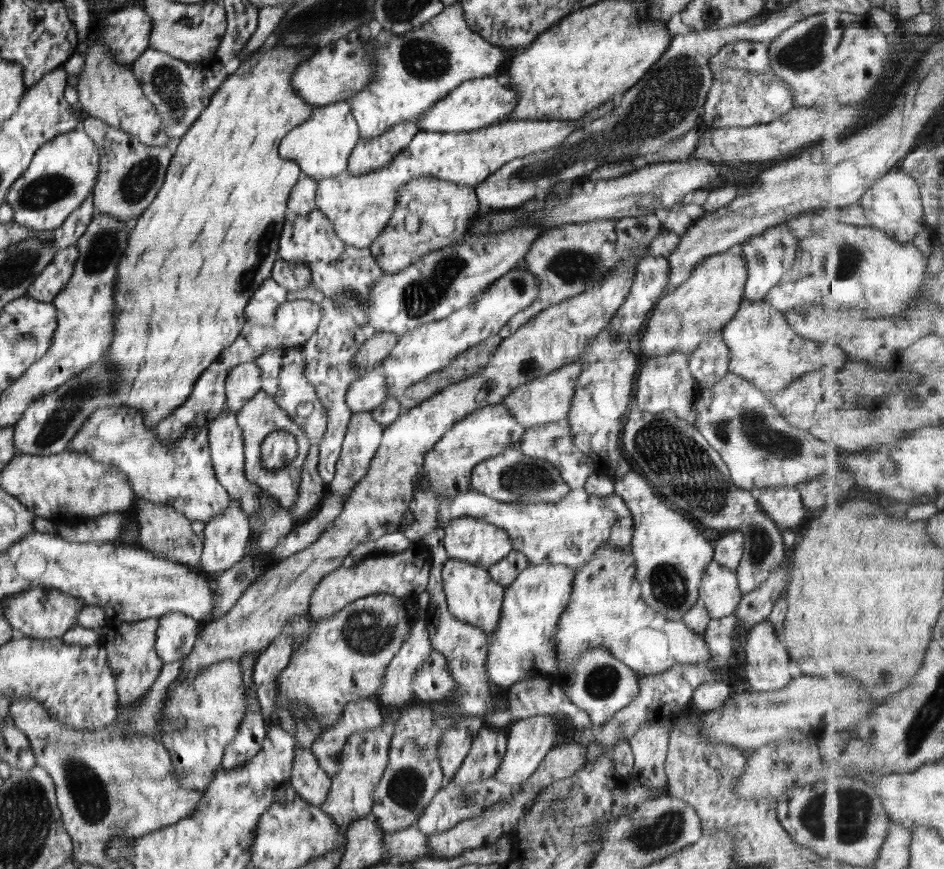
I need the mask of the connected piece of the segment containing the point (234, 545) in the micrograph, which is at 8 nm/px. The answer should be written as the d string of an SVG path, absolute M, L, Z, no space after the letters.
M236 500L228 501L227 508L217 516L204 523L201 532L202 551L198 564L199 570L207 576L216 579L224 570L231 568L243 557L248 557L249 537L251 534L250 526L246 514L240 509Z

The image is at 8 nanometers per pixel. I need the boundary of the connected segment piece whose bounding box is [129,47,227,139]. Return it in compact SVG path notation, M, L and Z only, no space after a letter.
M147 47L129 67L140 82L144 96L156 106L162 118L162 131L168 138L181 138L207 106L215 89L226 77L224 66L212 59L210 62L183 62L164 52Z

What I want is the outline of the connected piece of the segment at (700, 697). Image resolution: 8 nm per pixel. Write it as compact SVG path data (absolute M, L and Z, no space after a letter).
M708 678L704 680L701 684L698 684L695 687L695 690L692 692L692 697L690 698L690 707L694 707L697 711L700 712L709 712L710 710L715 710L722 706L723 701L731 695L730 687L727 683L719 678Z

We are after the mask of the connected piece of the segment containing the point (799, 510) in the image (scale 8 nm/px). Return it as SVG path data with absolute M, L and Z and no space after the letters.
M766 487L763 490L756 492L756 501L760 506L760 509L774 522L774 524L779 528L787 526L797 526L799 522L806 520L807 512L800 501L800 494L796 488L790 487Z

